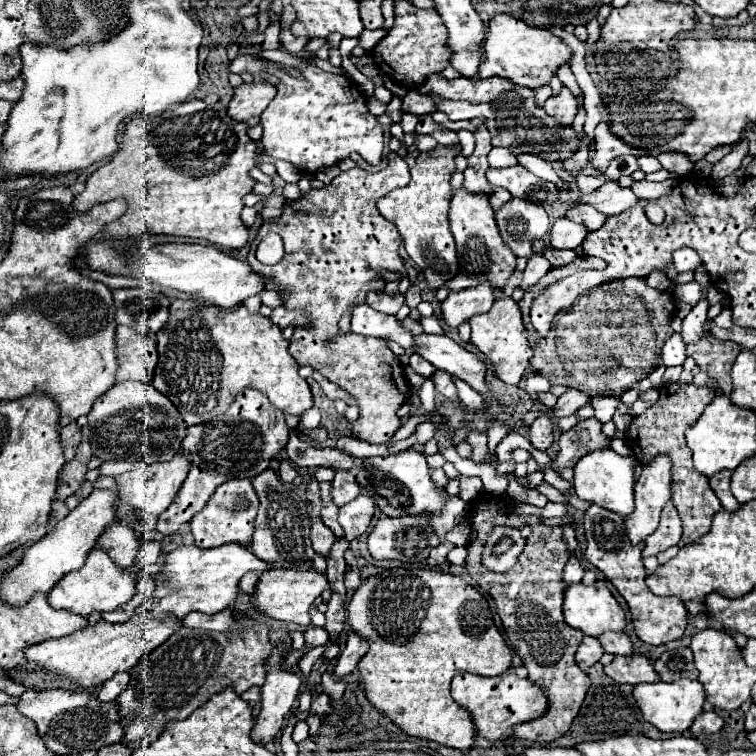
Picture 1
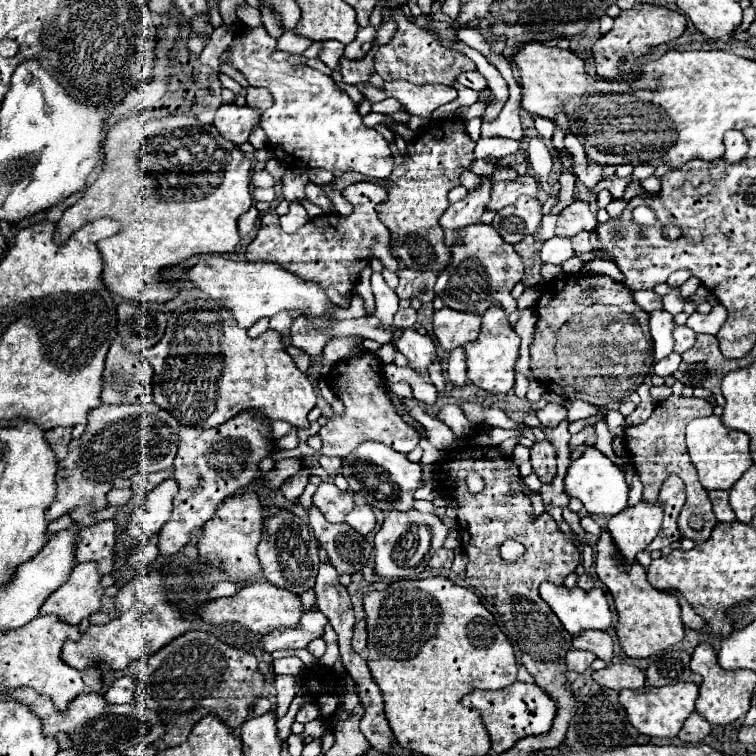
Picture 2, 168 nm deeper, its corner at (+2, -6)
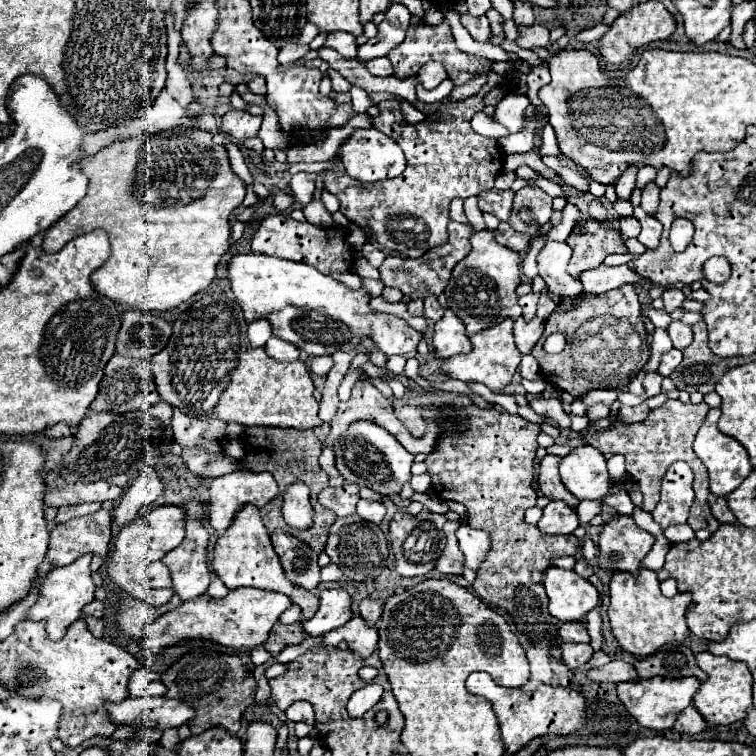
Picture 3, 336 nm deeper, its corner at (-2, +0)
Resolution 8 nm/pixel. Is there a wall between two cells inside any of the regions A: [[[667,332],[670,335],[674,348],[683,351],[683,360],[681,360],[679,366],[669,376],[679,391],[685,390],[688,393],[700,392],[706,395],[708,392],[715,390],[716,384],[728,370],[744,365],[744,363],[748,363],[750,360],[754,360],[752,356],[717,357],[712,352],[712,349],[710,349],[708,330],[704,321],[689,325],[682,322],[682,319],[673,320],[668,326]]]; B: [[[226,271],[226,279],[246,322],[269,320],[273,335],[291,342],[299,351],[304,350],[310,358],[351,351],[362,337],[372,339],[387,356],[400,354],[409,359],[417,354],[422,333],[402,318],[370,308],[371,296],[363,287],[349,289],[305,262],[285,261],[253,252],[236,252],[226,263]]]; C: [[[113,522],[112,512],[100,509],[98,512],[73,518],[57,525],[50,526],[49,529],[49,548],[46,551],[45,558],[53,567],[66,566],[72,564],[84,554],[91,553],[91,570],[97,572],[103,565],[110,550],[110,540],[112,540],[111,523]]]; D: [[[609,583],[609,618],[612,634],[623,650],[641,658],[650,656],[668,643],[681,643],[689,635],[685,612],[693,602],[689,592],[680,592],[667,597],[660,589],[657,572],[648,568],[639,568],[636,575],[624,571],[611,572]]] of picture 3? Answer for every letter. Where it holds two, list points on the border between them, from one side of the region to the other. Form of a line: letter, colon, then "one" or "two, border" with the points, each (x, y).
A: two, border (692, 325), (693, 338), (683, 351)
B: one
C: one
D: one

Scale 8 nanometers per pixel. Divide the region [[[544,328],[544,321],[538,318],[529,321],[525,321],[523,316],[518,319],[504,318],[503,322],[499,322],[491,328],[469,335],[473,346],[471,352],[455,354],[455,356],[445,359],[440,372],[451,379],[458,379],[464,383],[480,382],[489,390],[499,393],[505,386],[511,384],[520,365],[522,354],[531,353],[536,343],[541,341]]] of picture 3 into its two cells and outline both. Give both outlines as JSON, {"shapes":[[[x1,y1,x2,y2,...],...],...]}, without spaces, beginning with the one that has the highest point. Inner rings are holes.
{"shapes":[[[521,316,514,319,513,336,518,351,522,354,531,353,536,343,541,341,544,328,544,321,538,318,525,321,525,318]],[[504,318,503,322,499,322,491,328,469,335,473,346,471,352,455,354,455,356,445,359,440,372,451,377,451,379,458,379,464,383,469,381,480,382,496,393,503,391,505,386,511,384,520,365,520,357,522,357,513,336,513,324,513,318]]]}

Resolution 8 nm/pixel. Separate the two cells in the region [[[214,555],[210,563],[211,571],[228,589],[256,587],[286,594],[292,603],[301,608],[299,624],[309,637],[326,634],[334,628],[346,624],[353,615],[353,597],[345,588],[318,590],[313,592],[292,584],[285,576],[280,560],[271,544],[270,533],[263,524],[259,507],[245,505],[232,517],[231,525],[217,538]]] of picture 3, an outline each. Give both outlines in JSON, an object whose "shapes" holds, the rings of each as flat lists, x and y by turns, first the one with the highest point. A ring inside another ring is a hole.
{"shapes":[[[245,505,232,517,231,525,217,538,214,555,210,563,211,571,228,589,256,587,286,594,292,603,301,608,301,621,312,619,320,604,316,592,292,584,285,576,280,560,271,544,270,533,263,524,259,507]],[[345,588,318,590,320,604,314,617,299,621,309,637,326,634,346,624,353,615,353,597]]]}

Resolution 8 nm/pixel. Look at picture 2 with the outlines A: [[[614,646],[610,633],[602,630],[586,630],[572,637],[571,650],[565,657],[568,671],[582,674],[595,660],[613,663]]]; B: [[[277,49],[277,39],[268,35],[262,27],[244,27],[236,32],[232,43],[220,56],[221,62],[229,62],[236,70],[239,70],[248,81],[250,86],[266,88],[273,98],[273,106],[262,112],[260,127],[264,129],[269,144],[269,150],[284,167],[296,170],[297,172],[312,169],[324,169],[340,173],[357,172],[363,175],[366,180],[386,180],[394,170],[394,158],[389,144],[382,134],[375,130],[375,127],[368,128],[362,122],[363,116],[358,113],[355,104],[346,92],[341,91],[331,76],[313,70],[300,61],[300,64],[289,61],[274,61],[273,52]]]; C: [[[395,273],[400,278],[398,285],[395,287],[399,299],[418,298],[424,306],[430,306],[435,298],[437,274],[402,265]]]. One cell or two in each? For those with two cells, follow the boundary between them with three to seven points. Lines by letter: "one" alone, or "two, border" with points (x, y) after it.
A: two, border (571, 649), (590, 651), (597, 658)
B: one
C: one

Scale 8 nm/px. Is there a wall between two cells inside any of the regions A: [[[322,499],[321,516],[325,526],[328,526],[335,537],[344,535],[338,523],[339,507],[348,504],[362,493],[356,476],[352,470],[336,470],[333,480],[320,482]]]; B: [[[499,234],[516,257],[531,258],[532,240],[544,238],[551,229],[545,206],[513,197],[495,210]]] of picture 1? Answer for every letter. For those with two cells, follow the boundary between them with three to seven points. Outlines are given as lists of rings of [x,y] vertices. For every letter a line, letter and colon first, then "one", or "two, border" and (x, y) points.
A: two, border (331, 482), (331, 499), (338, 507)
B: one

